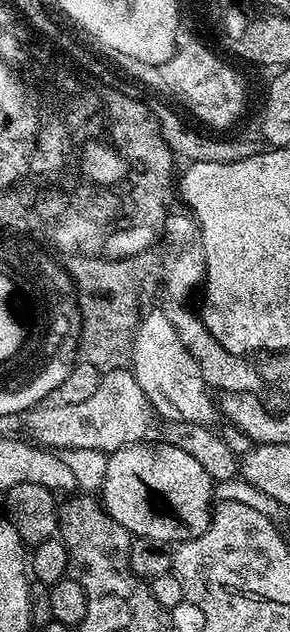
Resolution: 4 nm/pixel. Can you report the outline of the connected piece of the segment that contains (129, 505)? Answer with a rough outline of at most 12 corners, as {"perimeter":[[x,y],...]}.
{"perimeter":[[167,442],[109,453],[100,491],[131,537],[210,525],[215,481]]}

